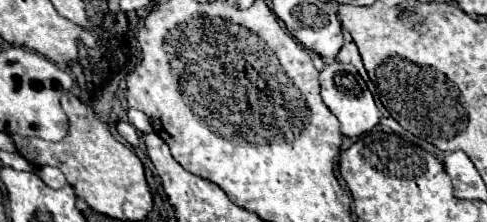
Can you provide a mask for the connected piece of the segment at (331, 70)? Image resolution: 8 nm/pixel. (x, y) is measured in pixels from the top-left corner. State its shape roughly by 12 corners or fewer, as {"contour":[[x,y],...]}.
{"contour":[[353,64],[321,70],[321,96],[353,138],[381,120]]}

